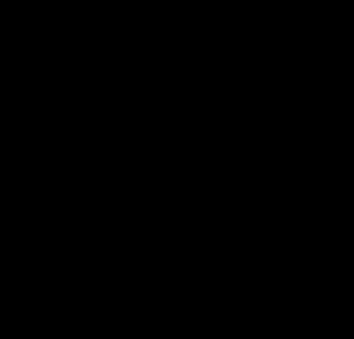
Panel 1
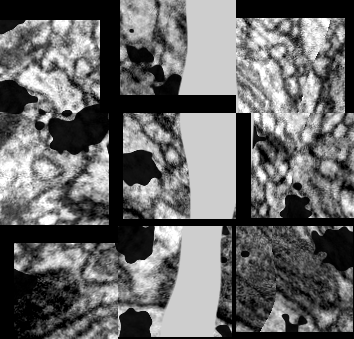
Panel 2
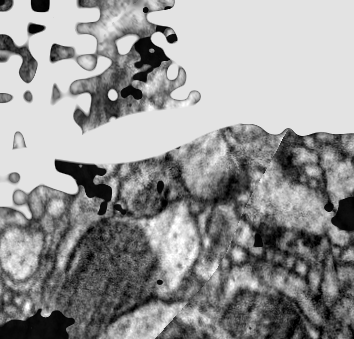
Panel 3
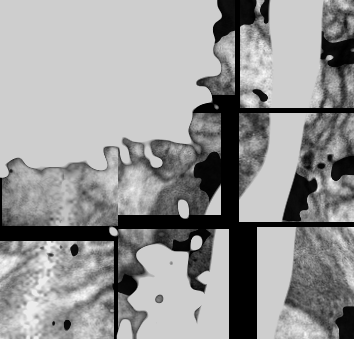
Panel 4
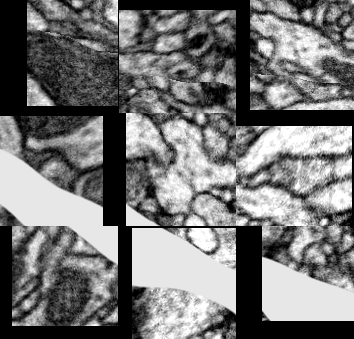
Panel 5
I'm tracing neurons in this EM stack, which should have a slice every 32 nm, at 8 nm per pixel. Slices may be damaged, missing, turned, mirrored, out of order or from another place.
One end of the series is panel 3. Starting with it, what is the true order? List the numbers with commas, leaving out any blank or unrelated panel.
3, 2, 4, 5

